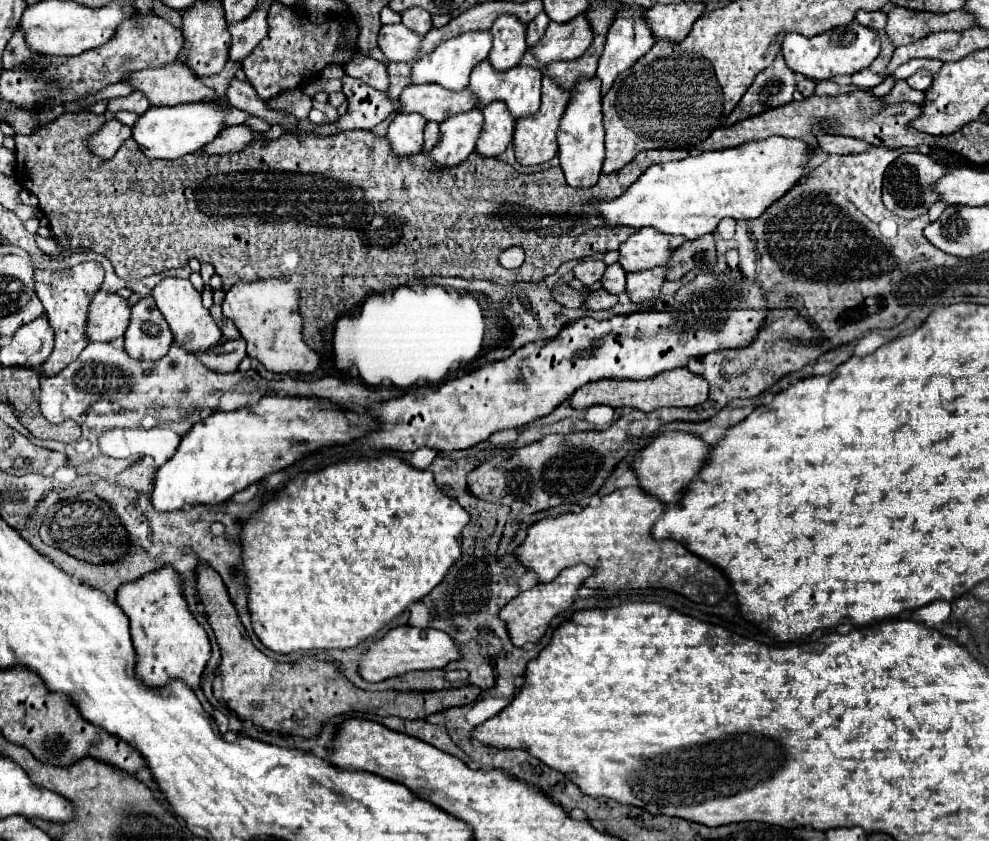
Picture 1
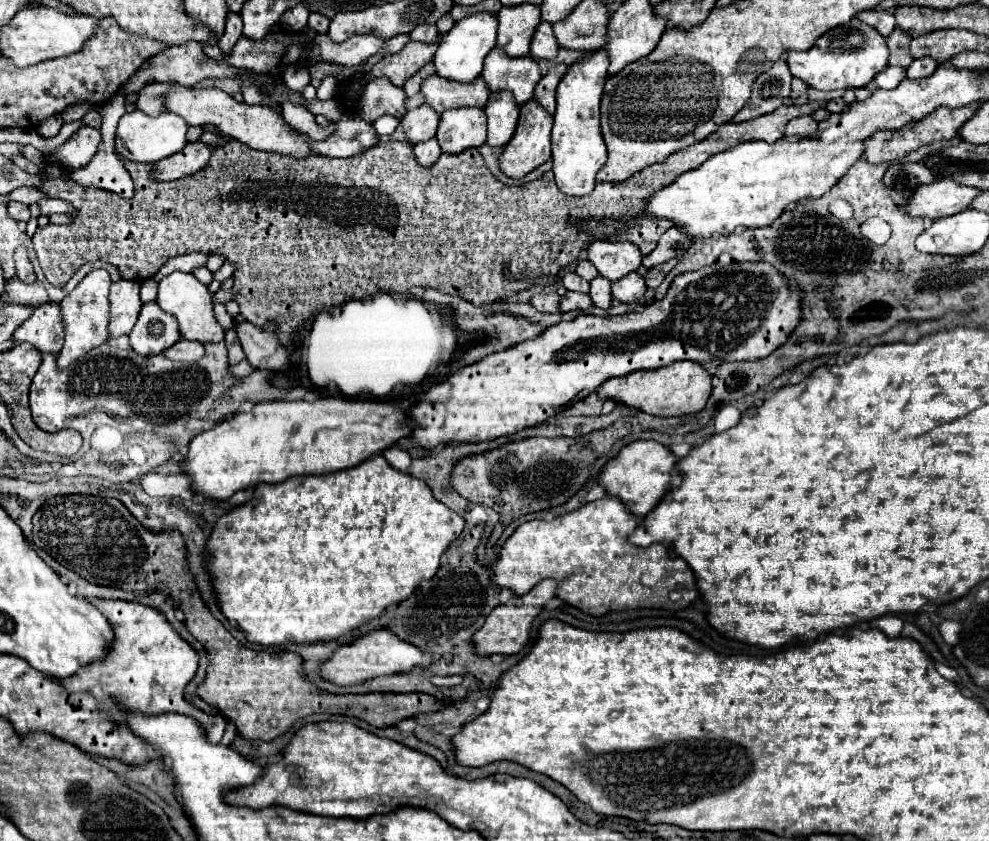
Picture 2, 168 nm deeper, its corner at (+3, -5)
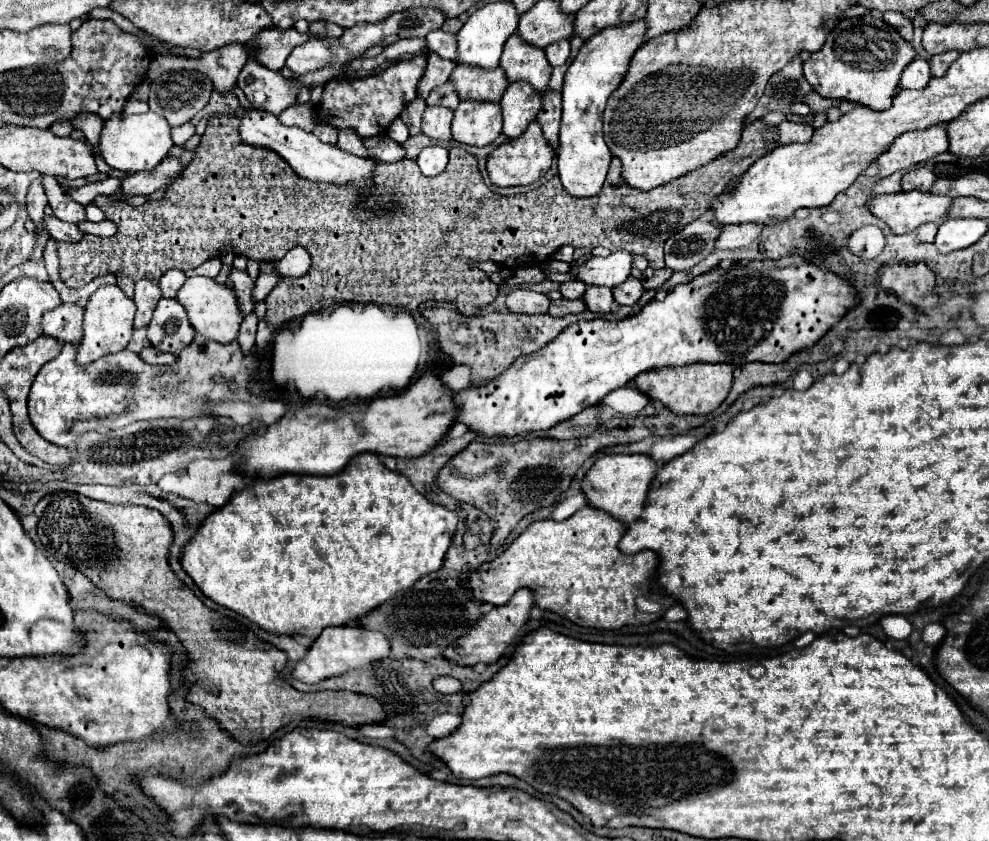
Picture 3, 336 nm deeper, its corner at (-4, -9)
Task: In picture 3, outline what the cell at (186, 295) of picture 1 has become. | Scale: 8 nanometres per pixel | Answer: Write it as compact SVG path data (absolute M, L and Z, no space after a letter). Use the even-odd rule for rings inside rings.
M190 276L182 288L178 290L176 294L176 300L186 308L186 314L188 314L188 320L192 322L192 328L214 340L214 342L220 342L220 344L228 344L236 338L238 334L238 326L242 322L242 314L238 310L238 304L236 304L236 294L232 288L228 286L220 286L216 284L212 278L204 278L204 276Z

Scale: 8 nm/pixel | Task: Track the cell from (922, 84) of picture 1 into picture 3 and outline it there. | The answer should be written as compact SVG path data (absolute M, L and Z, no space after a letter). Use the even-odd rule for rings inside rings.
M942 52L942 54L934 54L930 58L930 70L932 76L944 76L944 72L948 70L950 62L954 62L958 58L958 52Z

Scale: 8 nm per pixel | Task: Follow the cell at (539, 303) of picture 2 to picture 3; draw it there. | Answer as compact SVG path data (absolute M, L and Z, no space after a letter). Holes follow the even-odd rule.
M512 290L506 298L506 306L510 312L524 314L546 314L550 308L550 298L532 290Z

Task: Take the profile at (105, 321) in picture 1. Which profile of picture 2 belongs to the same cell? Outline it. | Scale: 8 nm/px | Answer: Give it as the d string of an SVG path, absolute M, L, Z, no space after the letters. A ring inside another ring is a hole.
M119 280L111 286L111 338L129 334L135 326L141 312L139 298L139 282L135 280Z

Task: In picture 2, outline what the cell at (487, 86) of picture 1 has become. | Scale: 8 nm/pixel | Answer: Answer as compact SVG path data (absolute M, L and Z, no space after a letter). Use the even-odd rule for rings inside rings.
M495 46L485 58L481 76L485 78L491 92L509 90L515 96L517 104L525 104L533 98L533 90L541 80L541 70L537 60L531 56L513 58Z

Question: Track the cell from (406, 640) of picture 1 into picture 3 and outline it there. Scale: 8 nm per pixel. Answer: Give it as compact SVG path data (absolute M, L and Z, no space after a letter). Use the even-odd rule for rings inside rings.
M340 626L340 628L324 628L324 632L314 640L312 648L294 668L294 678L306 684L318 684L320 680L328 680L332 676L342 676L342 672L364 668L382 660L390 652L390 640L382 632L372 630L358 630L354 626Z

